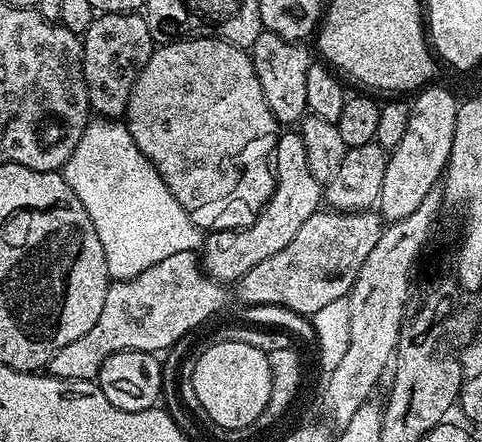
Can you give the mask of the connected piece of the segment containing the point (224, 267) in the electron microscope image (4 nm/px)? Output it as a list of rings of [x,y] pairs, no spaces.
[[[286,129],[279,134],[278,143],[274,146],[272,166],[274,192],[256,221],[235,231],[212,231],[203,238],[200,248],[202,270],[223,285],[233,284],[244,277],[248,269],[272,257],[272,253],[280,253],[280,249],[284,249],[284,245],[288,245],[288,241],[300,233],[300,225],[304,225],[304,221],[308,221],[308,217],[312,217],[323,206],[323,184],[318,183],[316,177],[312,177],[312,169],[308,169],[308,153],[297,130]]]

